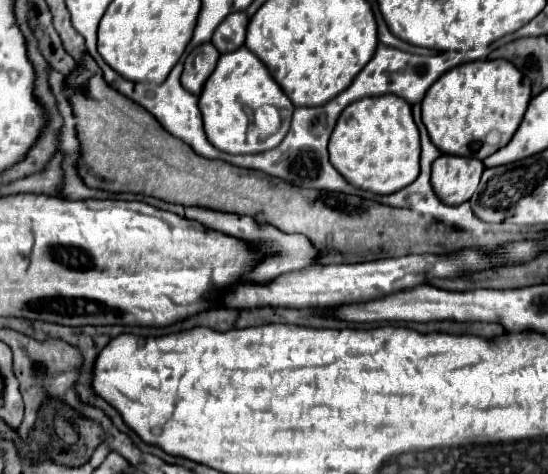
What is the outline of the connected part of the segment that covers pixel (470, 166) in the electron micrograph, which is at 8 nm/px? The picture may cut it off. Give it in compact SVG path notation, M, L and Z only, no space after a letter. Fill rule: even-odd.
M440 155L432 163L432 187L434 193L446 205L466 203L478 183L484 165L474 157L458 157L458 155Z

